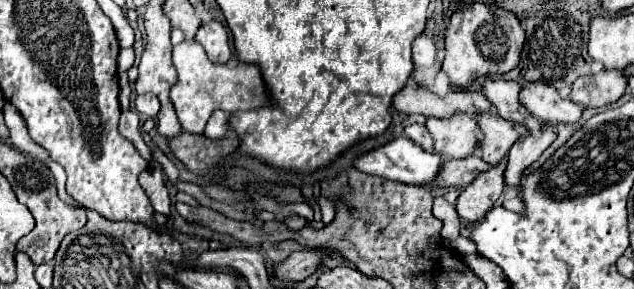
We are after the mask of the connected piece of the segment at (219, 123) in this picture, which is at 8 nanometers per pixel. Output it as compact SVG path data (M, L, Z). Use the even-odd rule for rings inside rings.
M217 109L217 113L213 113L209 117L203 135L209 137L209 139L221 139L227 131L229 131L229 127L227 127L227 115L225 115L225 111Z

